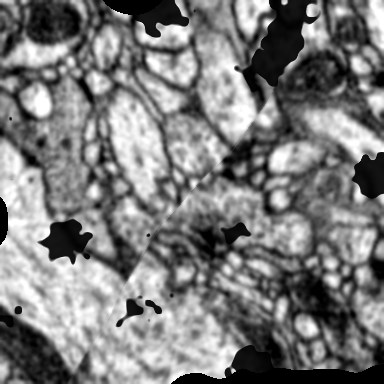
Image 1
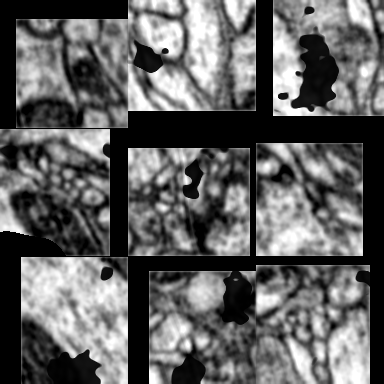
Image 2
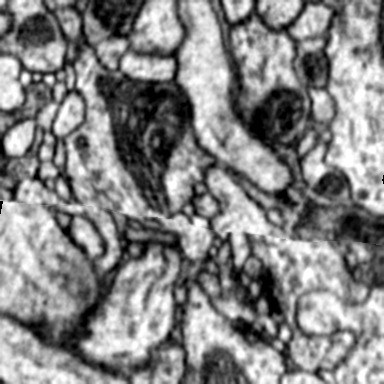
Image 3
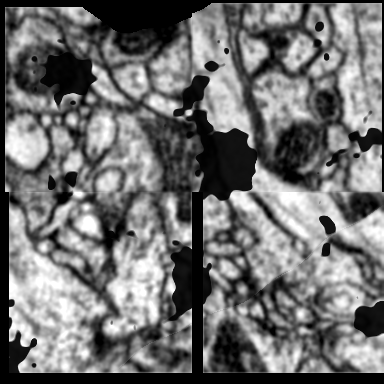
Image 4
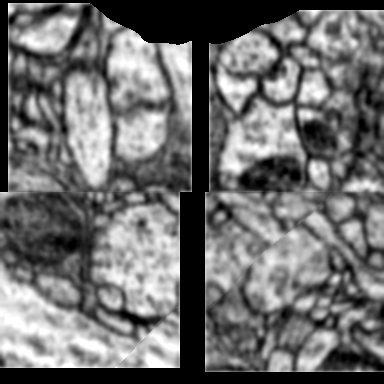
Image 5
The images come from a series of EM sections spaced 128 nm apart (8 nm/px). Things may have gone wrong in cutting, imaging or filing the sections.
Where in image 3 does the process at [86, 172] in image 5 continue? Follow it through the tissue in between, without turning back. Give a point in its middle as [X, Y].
[137, 314]

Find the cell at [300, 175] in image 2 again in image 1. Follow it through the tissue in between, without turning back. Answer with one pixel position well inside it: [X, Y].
[120, 76]

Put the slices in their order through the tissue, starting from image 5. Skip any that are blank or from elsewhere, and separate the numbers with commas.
5, 2, 1, 4, 3

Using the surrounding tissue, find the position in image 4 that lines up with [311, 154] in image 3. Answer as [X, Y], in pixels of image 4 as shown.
[326, 184]

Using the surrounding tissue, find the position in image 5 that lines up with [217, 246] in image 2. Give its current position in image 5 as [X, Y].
[380, 350]

